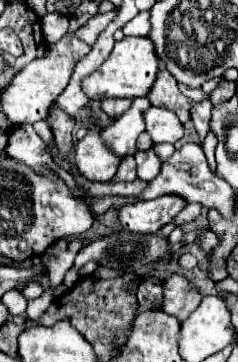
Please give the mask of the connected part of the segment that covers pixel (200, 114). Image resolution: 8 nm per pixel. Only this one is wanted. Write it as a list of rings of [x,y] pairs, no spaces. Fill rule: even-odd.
[[[204,101],[193,102],[191,105],[191,119],[194,123],[197,133],[199,133],[199,139],[201,143],[205,141],[207,133],[210,132],[210,115],[213,105],[204,105]]]

